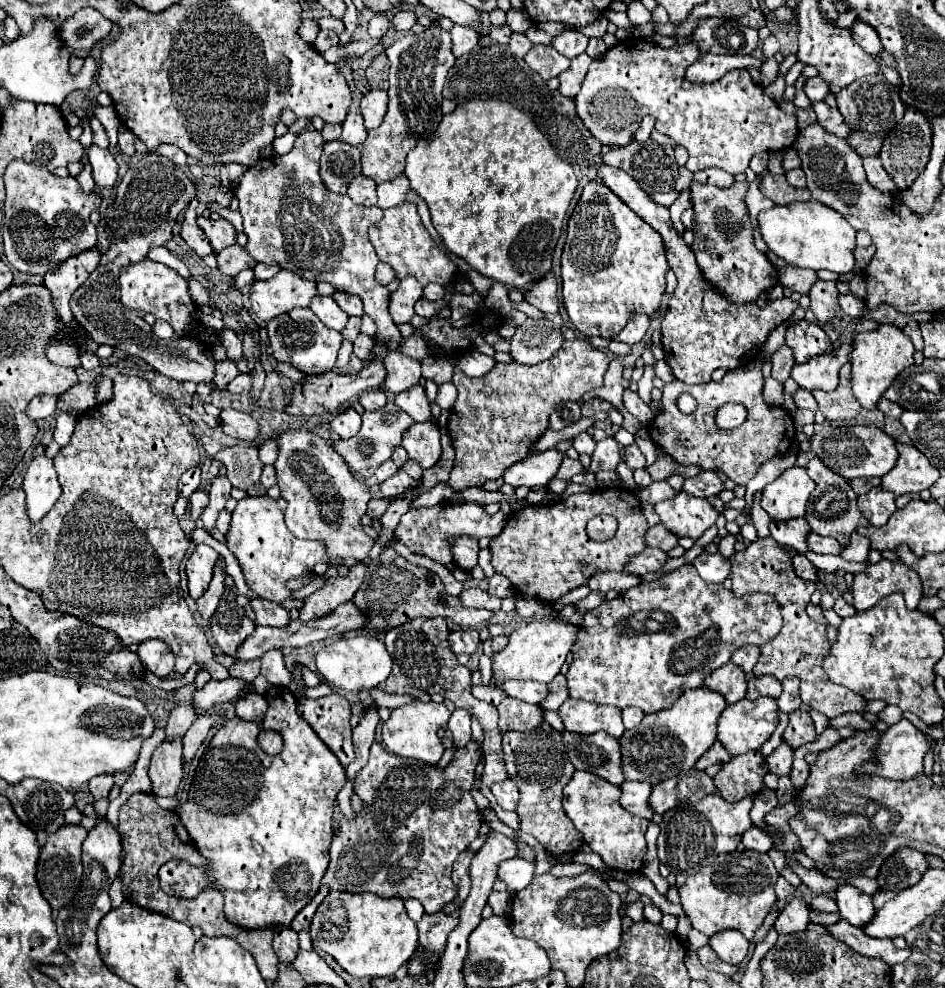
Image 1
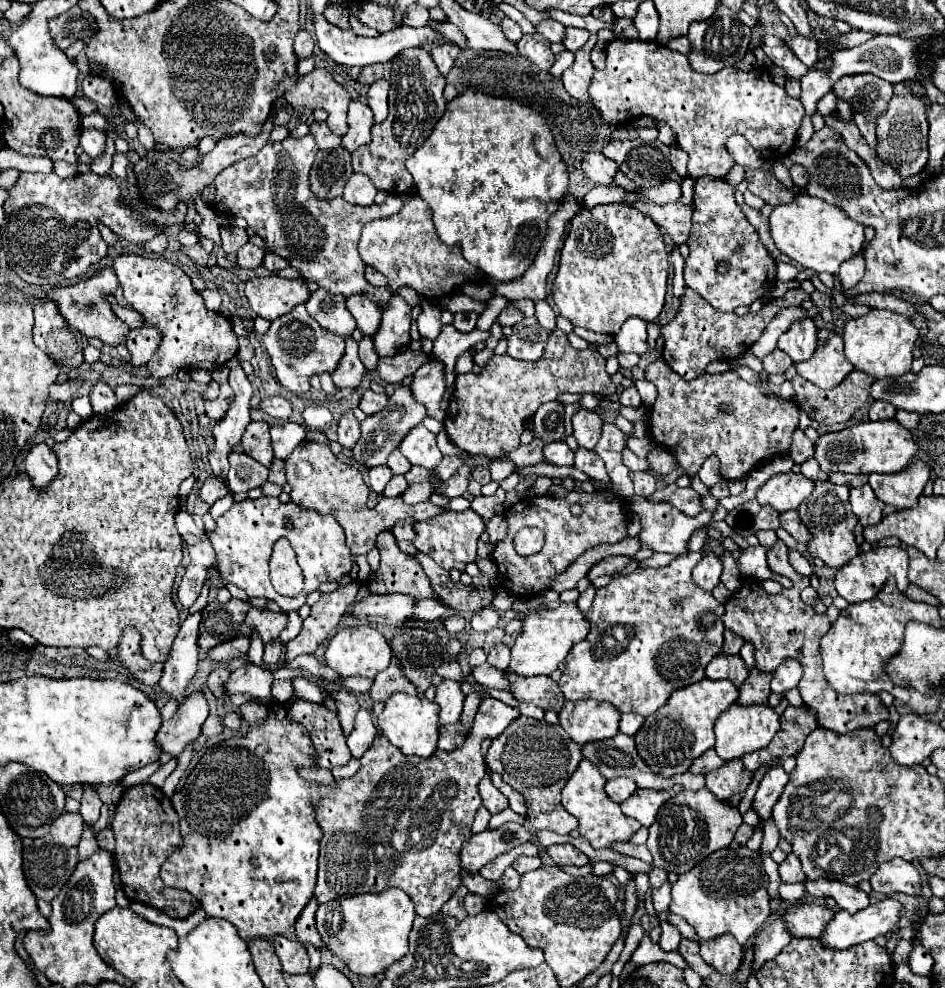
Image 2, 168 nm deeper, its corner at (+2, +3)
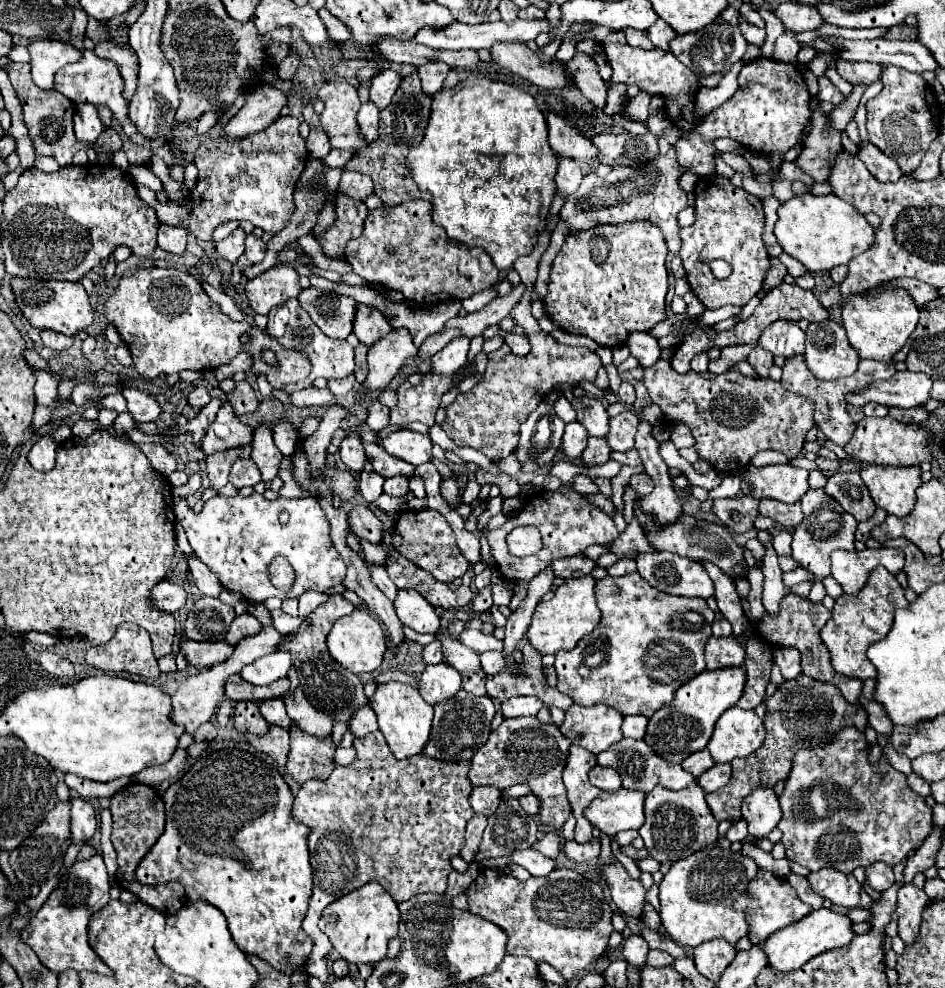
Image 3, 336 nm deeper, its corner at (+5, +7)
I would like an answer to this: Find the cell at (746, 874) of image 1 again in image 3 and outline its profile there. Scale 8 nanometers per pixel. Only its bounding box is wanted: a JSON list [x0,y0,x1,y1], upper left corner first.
[660,848,758,948]

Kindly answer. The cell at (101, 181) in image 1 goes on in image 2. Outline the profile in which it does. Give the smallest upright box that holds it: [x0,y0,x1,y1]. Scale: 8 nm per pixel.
[81,128,105,160]

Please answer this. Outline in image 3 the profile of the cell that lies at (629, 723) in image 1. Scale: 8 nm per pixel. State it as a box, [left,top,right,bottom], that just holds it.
[622,716,648,740]

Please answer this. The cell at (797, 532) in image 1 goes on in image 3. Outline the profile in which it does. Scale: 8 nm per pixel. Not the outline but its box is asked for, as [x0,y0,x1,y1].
[714,496,758,534]

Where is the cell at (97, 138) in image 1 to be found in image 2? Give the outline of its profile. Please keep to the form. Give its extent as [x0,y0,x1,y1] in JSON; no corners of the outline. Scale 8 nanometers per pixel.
[90,137,116,175]

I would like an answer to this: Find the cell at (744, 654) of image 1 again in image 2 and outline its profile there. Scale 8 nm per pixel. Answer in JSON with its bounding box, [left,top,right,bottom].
[723,630,745,656]

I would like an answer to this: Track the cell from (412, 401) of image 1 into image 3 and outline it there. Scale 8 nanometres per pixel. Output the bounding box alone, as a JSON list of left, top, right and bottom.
[432,336,470,372]

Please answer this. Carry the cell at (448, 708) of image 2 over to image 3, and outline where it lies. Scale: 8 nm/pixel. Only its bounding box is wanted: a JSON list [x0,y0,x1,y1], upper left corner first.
[418,662,462,704]

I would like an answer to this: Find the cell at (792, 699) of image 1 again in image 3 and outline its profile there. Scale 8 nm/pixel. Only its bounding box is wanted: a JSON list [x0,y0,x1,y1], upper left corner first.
[774,648,802,680]

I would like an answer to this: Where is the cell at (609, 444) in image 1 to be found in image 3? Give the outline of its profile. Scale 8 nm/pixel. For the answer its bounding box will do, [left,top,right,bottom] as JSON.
[606,412,638,452]

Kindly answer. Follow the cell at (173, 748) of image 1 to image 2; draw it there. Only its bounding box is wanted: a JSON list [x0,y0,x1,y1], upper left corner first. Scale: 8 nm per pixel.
[157,692,209,758]

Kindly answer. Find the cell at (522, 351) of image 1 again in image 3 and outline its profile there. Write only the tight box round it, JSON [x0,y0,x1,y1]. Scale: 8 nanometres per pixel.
[504,334,530,356]

